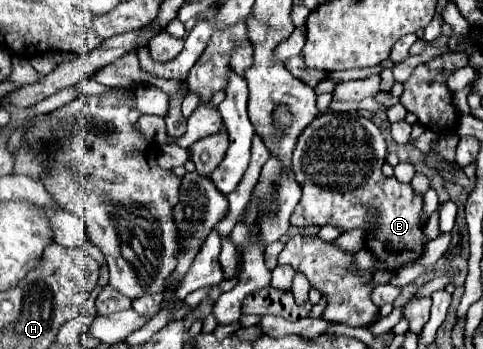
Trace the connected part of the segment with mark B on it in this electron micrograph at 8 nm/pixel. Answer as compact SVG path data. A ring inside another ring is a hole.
M332 110L332 112L320 114L320 118L316 118L316 122L312 122L312 126L304 130L304 134L300 134L292 156L292 168L302 188L302 198L294 208L290 222L294 226L330 224L330 226L340 226L344 232L352 228L362 228L366 232L368 250L376 260L386 262L386 258L392 254L396 256L396 270L400 270L404 264L416 262L428 244L428 236L424 234L426 222L422 218L424 198L416 194L410 184L400 184L394 176L386 178L382 174L384 158L386 158L386 142L376 124L362 118L354 110L352 112ZM370 210L376 210L376 216L372 216Z

